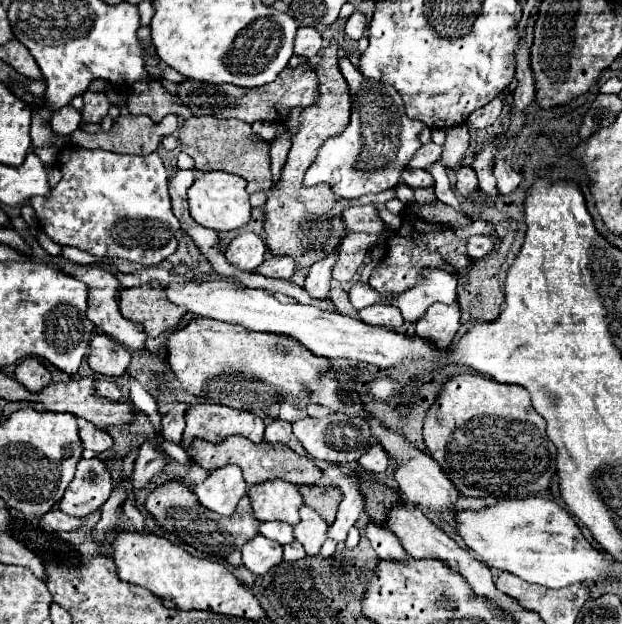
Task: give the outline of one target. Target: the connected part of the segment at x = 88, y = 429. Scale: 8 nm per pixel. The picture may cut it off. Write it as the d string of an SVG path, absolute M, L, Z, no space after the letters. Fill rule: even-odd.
M87 423L83 429L79 429L79 437L83 441L83 447L91 449L95 453L103 453L103 451L107 451L107 449L113 447L111 435L107 431L91 425L91 423Z

